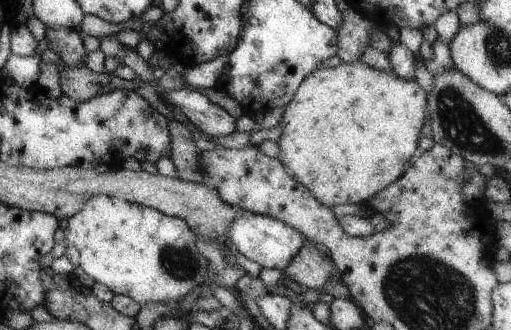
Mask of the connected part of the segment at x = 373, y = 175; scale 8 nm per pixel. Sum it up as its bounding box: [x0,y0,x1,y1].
[277,60,429,207]

